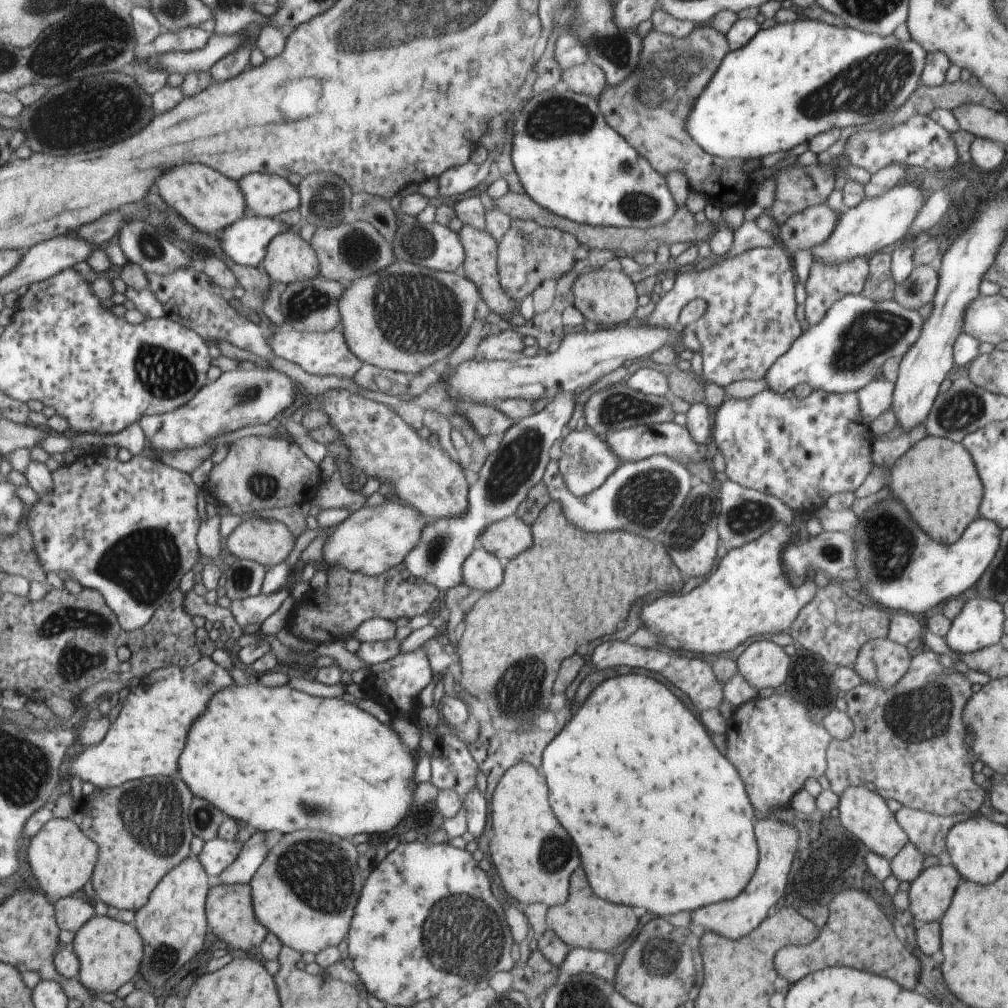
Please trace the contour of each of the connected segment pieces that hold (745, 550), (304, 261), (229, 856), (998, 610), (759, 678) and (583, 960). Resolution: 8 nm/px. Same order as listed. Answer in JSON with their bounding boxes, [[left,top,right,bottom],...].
[[642,522,818,654],[263,230,319,285],[197,837,246,878],[947,597,1004,655],[737,640,791,690],[560,947,617,983]]

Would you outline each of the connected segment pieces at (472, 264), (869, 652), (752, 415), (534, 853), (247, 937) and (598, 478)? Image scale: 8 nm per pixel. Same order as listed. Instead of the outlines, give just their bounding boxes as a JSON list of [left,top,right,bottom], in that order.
[[458,225,520,319],[853,638,911,688],[711,389,874,512],[490,764,580,908],[208,884,269,950],[557,430,622,498]]

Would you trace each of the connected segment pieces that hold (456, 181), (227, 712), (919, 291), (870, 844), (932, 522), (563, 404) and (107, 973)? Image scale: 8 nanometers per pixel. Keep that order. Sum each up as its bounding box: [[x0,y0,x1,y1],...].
[[439,160,489,196],[176,683,417,838],[893,266,938,310],[837,785,909,861],[889,435,983,545],[404,396,574,592],[74,915,143,993]]

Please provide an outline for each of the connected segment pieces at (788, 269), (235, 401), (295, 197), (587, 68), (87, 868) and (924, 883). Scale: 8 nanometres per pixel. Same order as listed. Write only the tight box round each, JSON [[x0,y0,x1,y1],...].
[[628,245,801,386],[137,369,298,452],[239,174,300,218],[561,61,608,99],[26,819,98,900],[909,859,962,923]]

